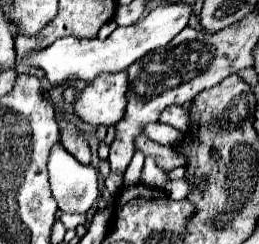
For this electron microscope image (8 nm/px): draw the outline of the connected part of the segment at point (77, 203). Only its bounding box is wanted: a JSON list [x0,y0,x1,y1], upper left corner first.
[48,141,100,213]

